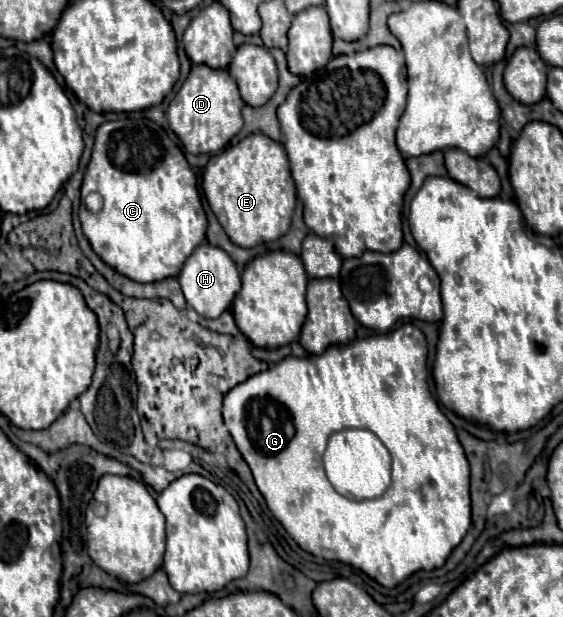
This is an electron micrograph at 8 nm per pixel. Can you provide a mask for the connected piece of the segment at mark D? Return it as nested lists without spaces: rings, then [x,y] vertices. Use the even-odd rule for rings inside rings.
[[[200,64],[192,66],[186,82],[170,102],[166,118],[190,154],[214,154],[224,150],[226,144],[240,132],[244,124],[242,106],[244,104],[234,78],[226,70],[212,70]]]

